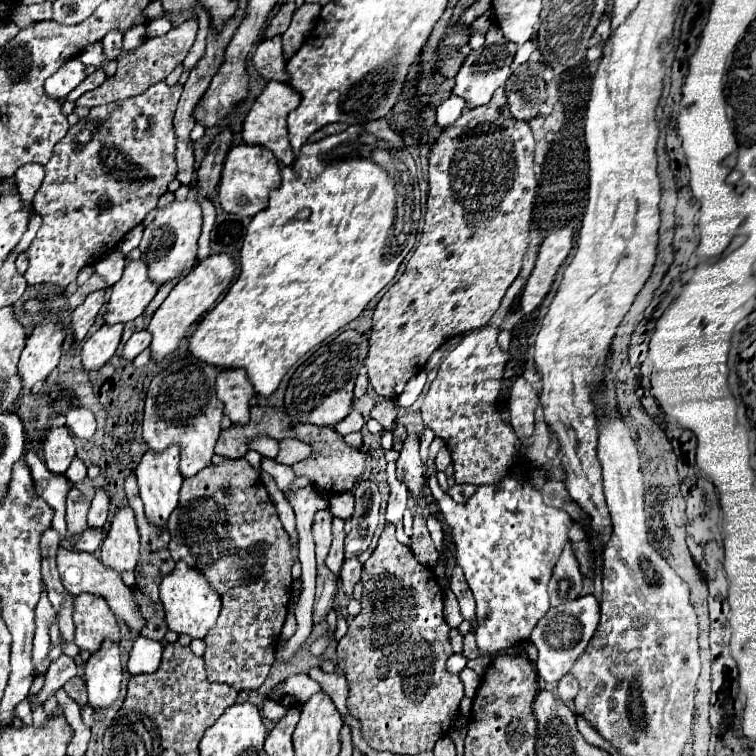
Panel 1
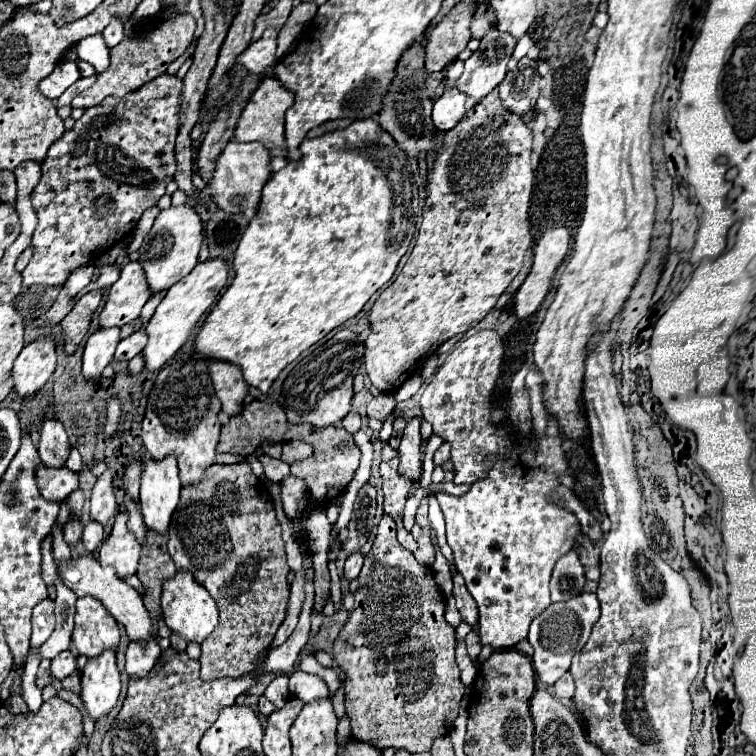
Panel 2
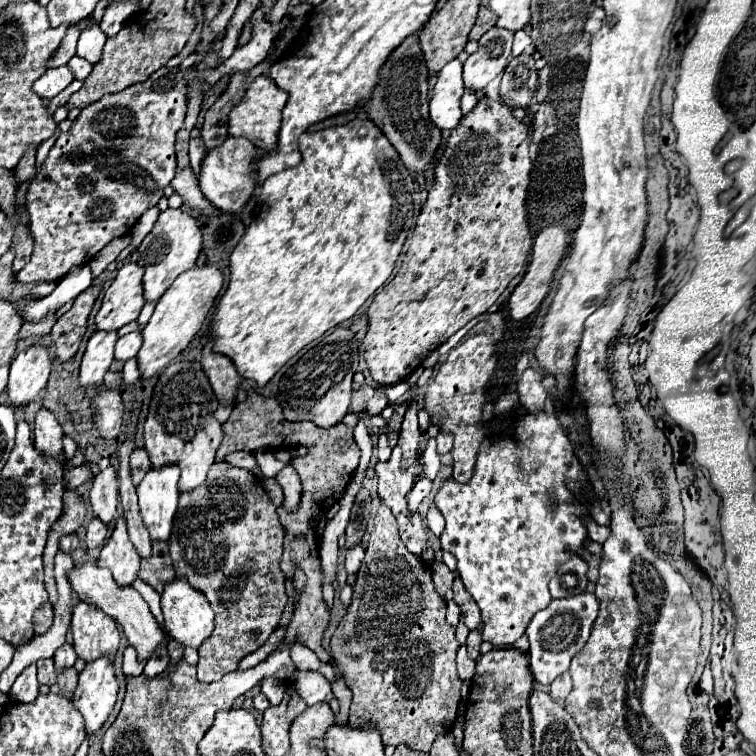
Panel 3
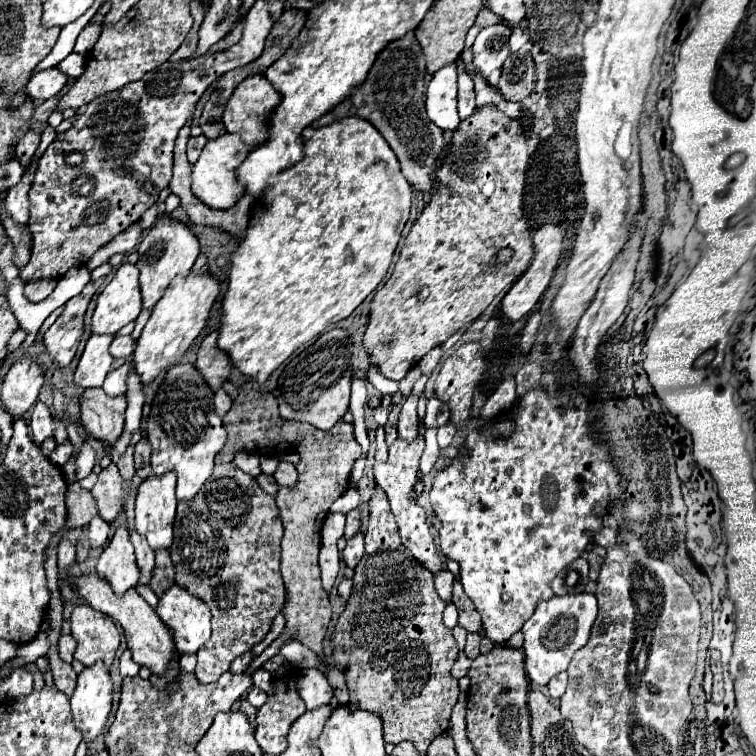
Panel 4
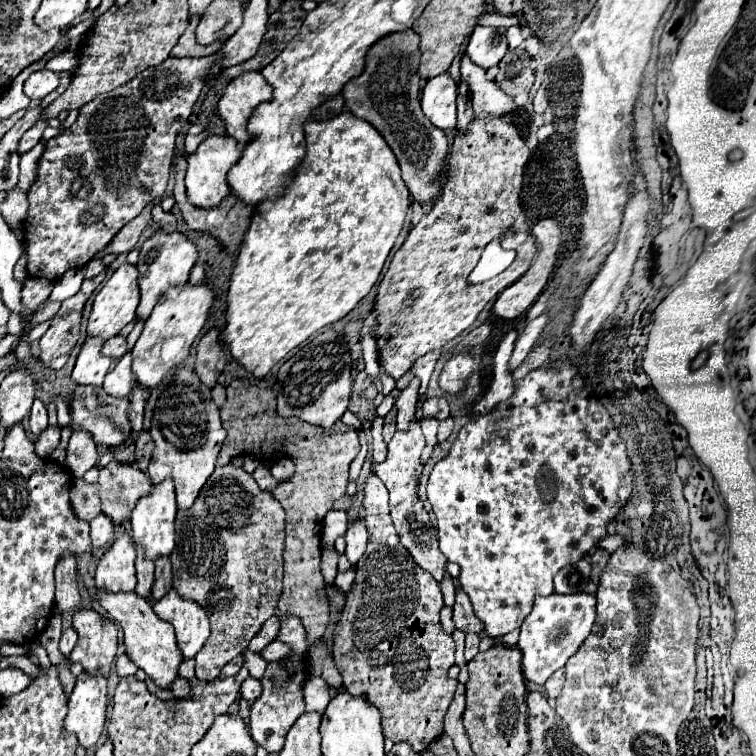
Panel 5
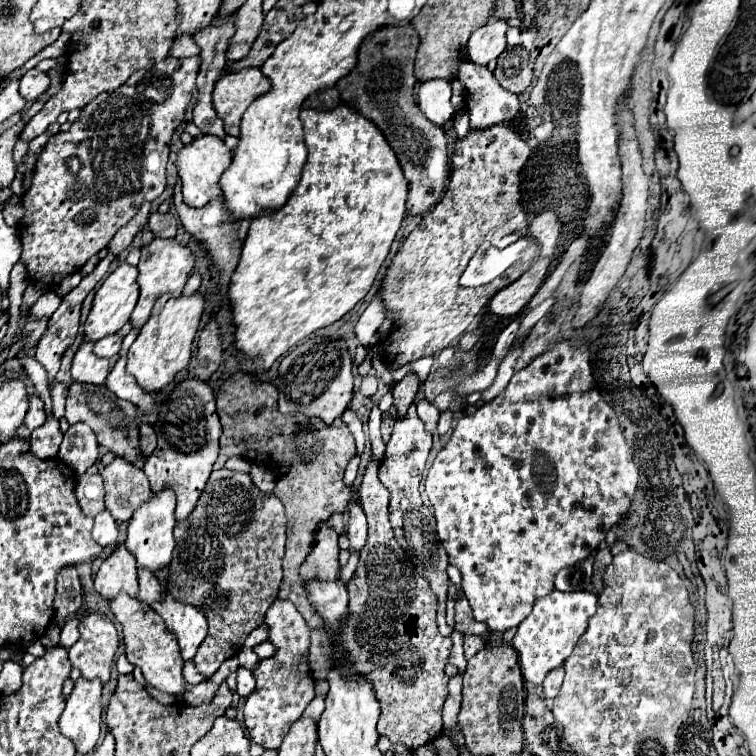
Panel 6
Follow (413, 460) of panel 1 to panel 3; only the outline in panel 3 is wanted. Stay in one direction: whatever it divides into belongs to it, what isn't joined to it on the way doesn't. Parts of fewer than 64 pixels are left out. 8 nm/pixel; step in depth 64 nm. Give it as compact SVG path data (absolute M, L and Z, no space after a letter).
M414 398L408 402L402 430L400 430L400 438L398 438L398 446L402 448L406 462L410 462L416 456L416 450L420 444L420 428L418 428L416 412L418 412L418 400Z

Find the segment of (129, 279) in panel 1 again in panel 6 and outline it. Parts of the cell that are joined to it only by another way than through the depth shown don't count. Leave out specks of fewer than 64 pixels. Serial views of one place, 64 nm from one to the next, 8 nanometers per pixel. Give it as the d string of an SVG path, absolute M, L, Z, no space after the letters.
M124 262L102 282L102 286L96 290L92 310L90 310L90 314L86 318L86 324L84 324L84 334L86 334L88 340L100 340L104 336L116 334L128 322L130 312L134 310L136 300L138 300L136 276L138 276L138 270Z

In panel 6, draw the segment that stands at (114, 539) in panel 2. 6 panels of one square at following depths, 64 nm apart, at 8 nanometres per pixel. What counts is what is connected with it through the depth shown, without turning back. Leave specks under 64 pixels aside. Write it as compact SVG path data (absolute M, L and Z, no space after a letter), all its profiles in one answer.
M120 544L112 552L112 556L104 560L98 574L94 576L94 588L106 600L112 600L122 590L126 590L130 596L136 596L136 592L138 592L136 560L124 548L124 544Z

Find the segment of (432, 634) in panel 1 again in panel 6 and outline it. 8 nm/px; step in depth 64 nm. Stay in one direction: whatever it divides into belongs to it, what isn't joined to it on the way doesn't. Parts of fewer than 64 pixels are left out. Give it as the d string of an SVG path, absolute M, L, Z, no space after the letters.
M370 458L358 492L362 510L368 518L368 540L360 552L360 562L354 572L354 578L348 582L350 616L340 632L338 642L340 648L346 652L348 660L356 664L356 672L368 676L374 684L376 698L382 706L378 732L386 736L392 744L400 742L410 750L416 750L418 746L438 738L442 732L442 704L448 694L448 676L444 674L444 666L448 664L452 640L440 636L436 626L436 596L394 540L388 522L388 490L378 478L378 460Z

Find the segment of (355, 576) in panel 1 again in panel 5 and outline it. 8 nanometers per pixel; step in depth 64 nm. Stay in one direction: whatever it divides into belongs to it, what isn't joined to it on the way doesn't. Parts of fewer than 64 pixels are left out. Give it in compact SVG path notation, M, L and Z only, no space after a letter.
M356 518L348 524L348 532L346 532L346 556L350 560L350 564L356 564L358 558L364 554L366 550L366 544L368 544L368 530L366 530L366 524L364 520Z

